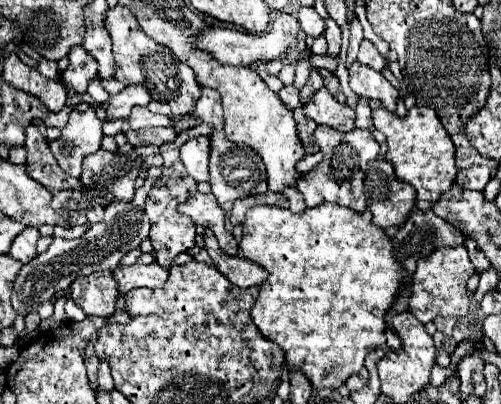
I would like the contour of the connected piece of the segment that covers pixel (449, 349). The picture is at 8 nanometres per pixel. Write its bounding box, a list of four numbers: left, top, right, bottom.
[434,333,456,367]

